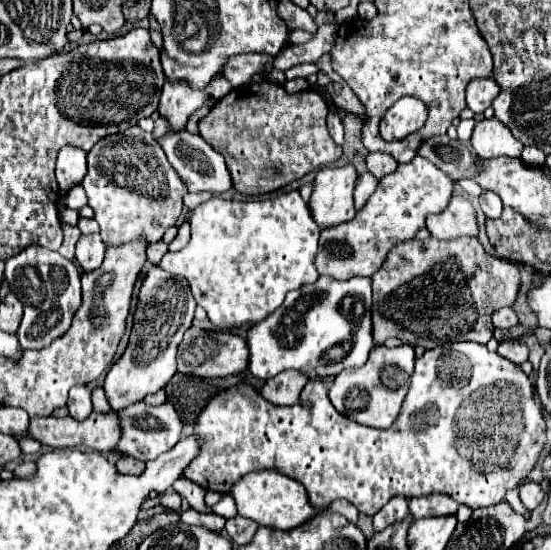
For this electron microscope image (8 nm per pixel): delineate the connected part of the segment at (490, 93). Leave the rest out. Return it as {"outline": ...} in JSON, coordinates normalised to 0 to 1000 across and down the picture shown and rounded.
{"outline":[[[893,138],[864,142],[846,160],[846,189],[857,204],[875,207],[882,196],[893,193],[893,182],[904,175],[904,167],[907,167],[907,156]]]}

